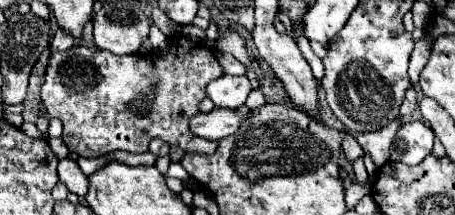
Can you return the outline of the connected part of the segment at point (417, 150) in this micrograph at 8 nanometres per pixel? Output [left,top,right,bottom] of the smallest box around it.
[391,121,433,165]

